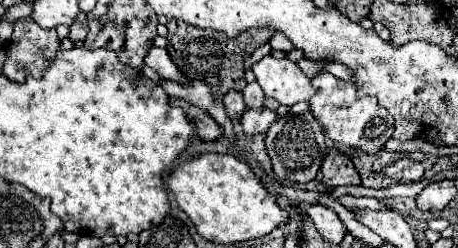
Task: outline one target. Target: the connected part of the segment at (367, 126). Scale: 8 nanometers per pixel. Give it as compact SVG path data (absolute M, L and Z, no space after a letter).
M320 71L312 79L312 85L318 89L318 93L310 99L310 109L332 141L362 149L364 153L376 153L392 137L394 119L384 107L378 105L376 97L358 97L356 87L350 81L342 81L328 71Z

